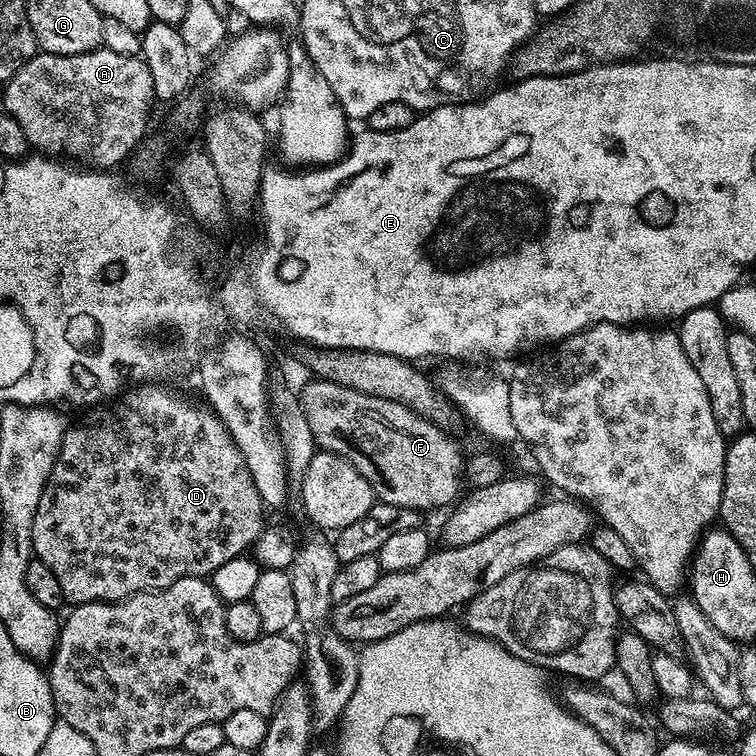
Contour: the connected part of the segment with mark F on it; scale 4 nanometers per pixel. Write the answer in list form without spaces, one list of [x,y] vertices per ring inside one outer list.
[[[319,378],[309,381],[298,395],[317,449],[346,458],[370,482],[379,503],[425,510],[451,505],[457,499],[465,457],[441,425],[398,402],[362,394],[350,386]]]

